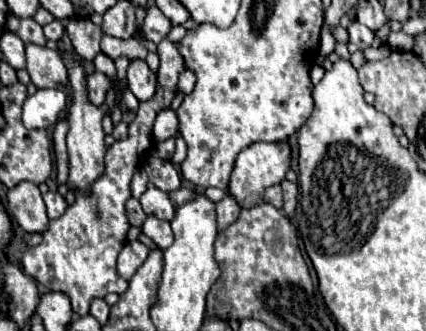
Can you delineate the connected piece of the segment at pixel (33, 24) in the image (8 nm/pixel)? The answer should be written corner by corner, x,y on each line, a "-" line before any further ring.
21,19
21,27
19,27
17,35
23,39
23,43
37,43
37,45
47,43
47,39
43,35
43,27
35,19

